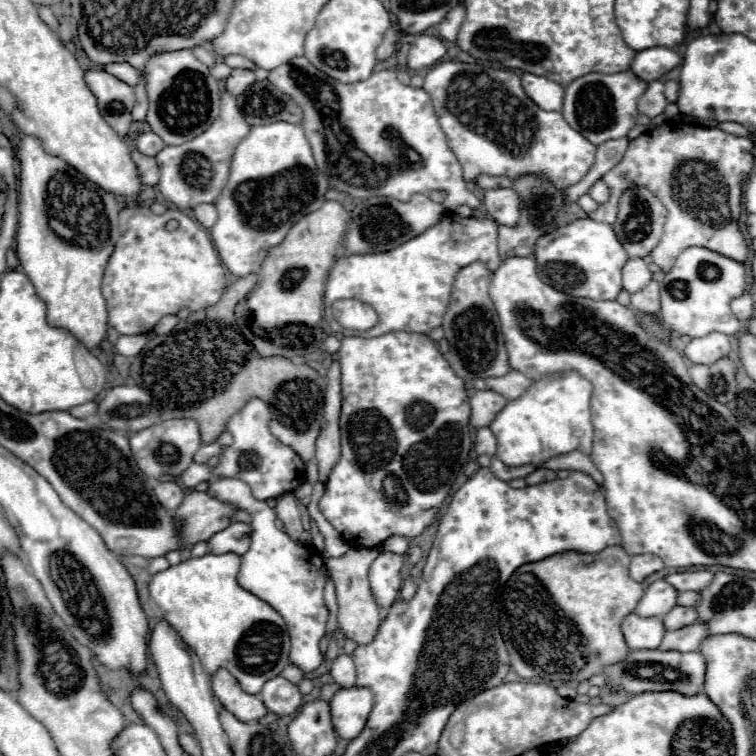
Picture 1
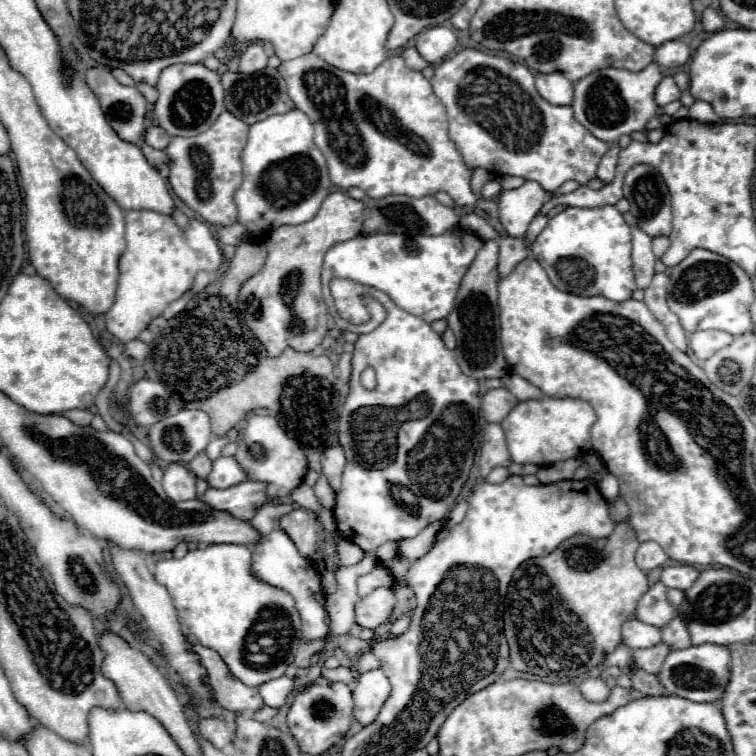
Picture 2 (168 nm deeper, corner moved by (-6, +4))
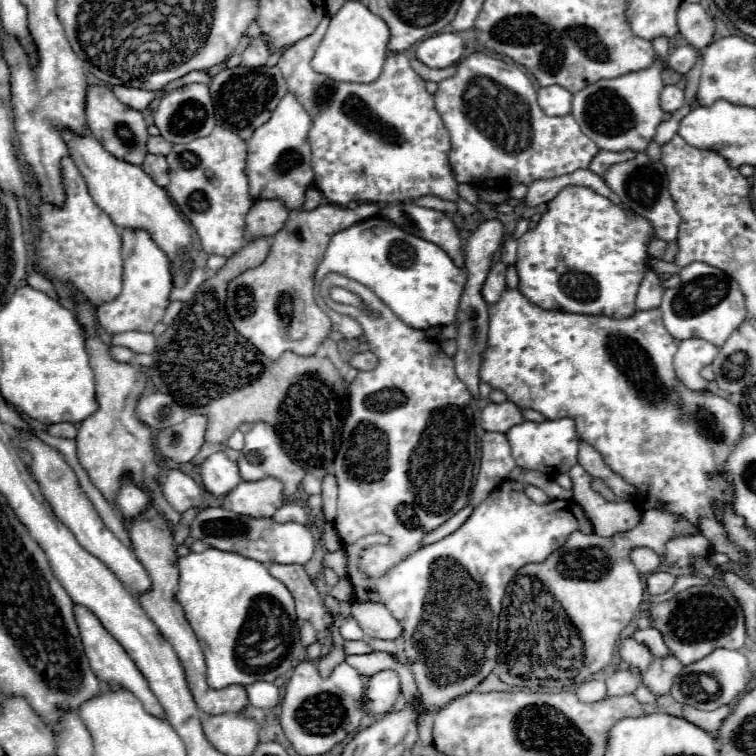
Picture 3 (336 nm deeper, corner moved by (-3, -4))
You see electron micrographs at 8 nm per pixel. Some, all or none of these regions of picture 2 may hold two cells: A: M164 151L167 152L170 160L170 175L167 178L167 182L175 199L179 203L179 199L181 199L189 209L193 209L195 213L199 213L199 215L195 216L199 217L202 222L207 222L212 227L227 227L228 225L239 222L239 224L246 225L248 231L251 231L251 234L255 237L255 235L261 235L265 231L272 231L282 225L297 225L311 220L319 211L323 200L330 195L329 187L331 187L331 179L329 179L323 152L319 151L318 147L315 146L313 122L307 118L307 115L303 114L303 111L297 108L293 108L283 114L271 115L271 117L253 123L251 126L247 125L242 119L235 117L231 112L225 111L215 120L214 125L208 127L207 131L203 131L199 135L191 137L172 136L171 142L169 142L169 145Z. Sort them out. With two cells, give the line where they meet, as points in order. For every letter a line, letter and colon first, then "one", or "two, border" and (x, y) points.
A: two, border (250, 126), (240, 153), (242, 180), (233, 194), (237, 221)

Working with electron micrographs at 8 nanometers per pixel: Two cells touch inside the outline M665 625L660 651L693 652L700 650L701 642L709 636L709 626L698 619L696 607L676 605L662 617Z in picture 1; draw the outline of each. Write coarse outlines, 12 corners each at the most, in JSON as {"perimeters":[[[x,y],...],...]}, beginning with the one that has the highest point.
{"perimeters":[[[676,605],[662,617],[666,630],[698,621],[696,607]],[[702,619],[666,630],[660,651],[698,651],[709,635]]]}

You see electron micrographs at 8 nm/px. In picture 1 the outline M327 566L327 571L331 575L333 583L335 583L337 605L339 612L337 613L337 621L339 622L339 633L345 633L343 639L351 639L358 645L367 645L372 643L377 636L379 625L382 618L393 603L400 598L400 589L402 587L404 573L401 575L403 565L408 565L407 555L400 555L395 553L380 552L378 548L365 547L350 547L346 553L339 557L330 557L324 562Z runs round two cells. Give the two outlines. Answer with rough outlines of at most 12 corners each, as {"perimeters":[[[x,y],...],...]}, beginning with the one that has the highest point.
{"perimeters":[[[378,548],[324,562],[343,639],[372,643],[385,611],[368,583]],[[380,552],[368,583],[381,610],[400,598],[407,555]]]}

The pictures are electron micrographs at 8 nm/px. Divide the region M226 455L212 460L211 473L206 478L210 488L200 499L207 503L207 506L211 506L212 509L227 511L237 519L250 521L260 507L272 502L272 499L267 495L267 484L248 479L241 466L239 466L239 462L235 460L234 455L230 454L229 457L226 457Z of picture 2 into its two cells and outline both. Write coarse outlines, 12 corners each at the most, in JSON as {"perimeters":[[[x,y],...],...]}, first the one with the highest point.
{"perimeters":[[[230,454],[212,460],[210,488],[245,482],[247,475]],[[248,478],[200,499],[212,509],[250,521],[272,502],[267,484]]]}

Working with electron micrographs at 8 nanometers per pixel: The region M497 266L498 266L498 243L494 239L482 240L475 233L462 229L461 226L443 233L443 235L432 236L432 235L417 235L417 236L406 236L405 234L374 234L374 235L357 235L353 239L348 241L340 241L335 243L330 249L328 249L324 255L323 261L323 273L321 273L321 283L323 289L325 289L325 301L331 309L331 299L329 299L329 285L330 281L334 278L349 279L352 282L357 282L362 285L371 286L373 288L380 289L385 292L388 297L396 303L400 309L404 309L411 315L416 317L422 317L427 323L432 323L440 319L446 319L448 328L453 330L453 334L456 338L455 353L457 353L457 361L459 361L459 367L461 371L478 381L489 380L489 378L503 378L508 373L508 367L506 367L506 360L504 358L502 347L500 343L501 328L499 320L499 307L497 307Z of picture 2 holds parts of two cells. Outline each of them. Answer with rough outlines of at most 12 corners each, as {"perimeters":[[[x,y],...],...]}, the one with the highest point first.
{"perimeters":[[[357,235],[324,255],[321,283],[385,292],[446,319],[483,240]],[[483,240],[446,318],[461,371],[508,373],[498,243]]]}

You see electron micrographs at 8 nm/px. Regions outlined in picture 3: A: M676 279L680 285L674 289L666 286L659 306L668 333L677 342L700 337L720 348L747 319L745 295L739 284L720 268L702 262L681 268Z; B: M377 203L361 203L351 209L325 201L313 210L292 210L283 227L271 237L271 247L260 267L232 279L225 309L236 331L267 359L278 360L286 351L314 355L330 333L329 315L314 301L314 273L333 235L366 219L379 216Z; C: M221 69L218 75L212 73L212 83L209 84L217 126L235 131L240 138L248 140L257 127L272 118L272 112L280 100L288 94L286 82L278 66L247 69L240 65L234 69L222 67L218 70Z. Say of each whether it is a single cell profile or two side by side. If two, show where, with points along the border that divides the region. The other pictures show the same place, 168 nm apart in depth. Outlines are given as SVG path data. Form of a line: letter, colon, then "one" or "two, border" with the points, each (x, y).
A: one
B: one
C: one

